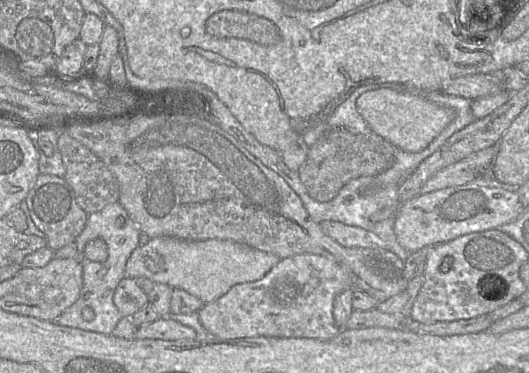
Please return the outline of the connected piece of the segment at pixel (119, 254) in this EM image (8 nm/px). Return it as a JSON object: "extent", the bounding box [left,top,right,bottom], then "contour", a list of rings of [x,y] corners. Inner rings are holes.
{"extent":[55,201,141,334],"contour":[[[117,201],[106,205],[102,210],[88,214],[85,227],[75,239],[78,252],[82,255],[81,265],[83,267],[83,286],[78,300],[66,309],[55,323],[79,328],[86,331],[93,331],[102,334],[111,334],[117,323],[123,317],[114,304],[114,294],[118,283],[125,277],[126,263],[132,252],[139,246],[141,229],[129,217],[127,211]],[[94,239],[103,239],[108,247],[108,258],[105,262],[93,262],[84,256],[86,244]],[[89,307],[94,311],[94,318],[86,321],[82,312]]]}

